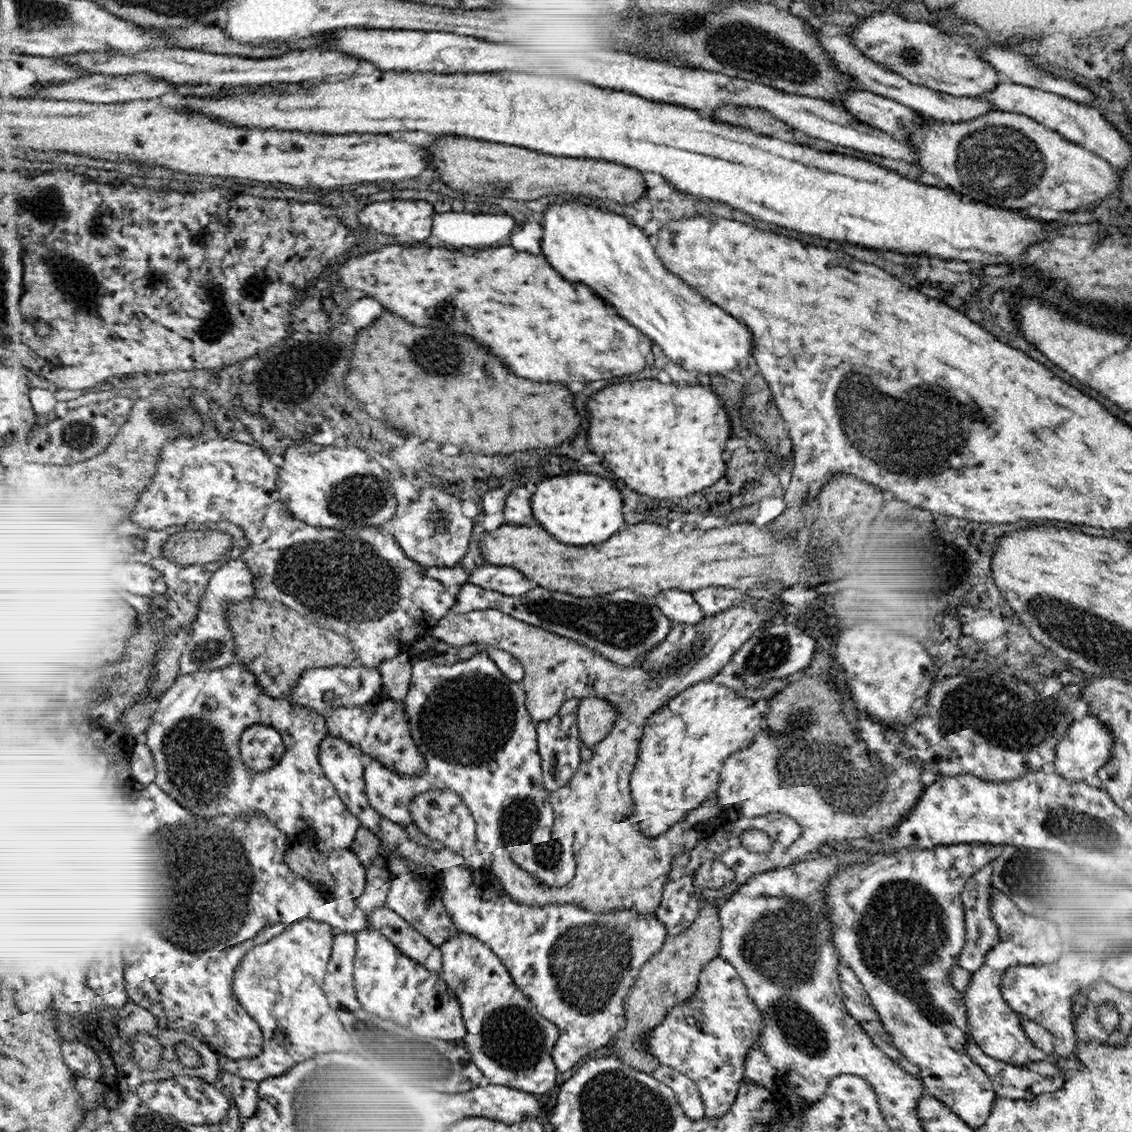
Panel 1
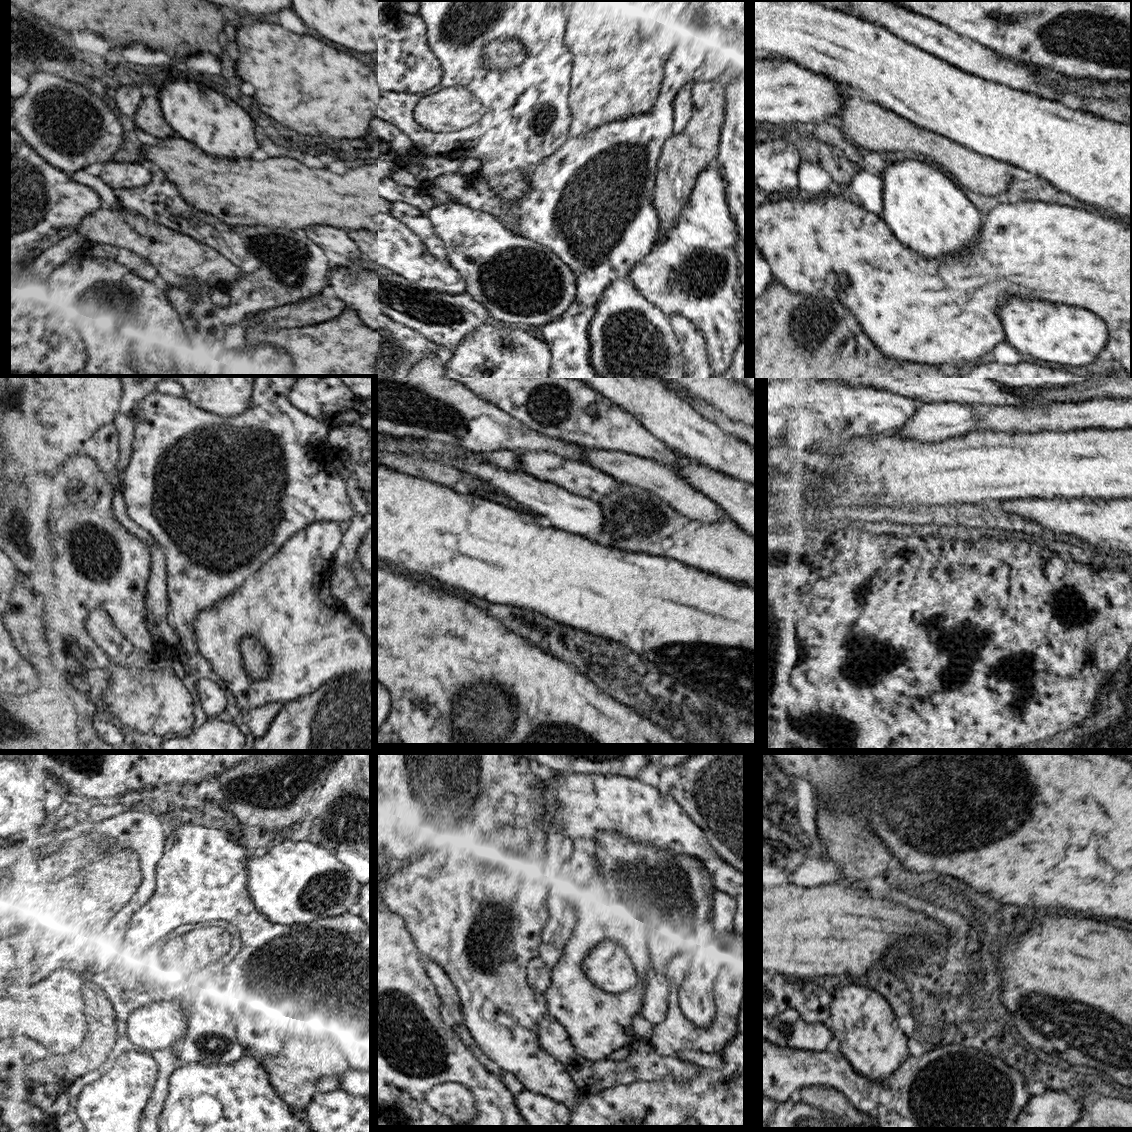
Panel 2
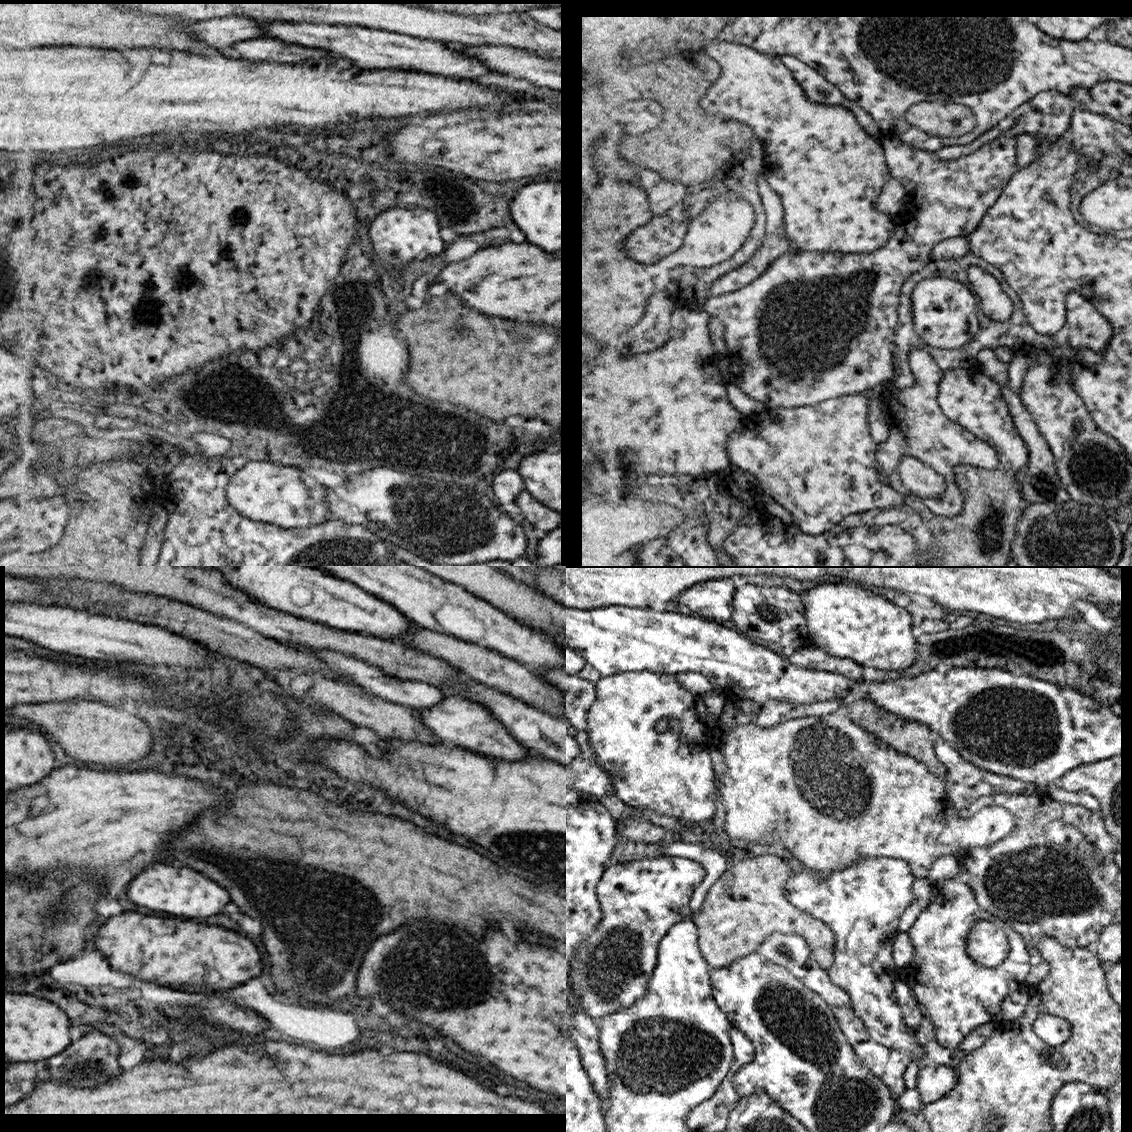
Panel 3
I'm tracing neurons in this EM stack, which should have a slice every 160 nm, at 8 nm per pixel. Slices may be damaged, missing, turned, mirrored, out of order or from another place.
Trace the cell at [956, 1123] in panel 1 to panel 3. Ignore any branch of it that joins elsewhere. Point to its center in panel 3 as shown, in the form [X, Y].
[933, 1082]

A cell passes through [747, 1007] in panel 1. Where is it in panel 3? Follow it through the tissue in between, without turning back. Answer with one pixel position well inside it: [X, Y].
[667, 1054]

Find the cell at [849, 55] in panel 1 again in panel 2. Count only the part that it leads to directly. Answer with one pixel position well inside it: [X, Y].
[636, 470]

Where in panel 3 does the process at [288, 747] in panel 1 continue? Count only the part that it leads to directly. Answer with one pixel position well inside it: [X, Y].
[828, 169]

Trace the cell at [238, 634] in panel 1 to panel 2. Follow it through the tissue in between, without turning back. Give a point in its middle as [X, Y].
[292, 1074]

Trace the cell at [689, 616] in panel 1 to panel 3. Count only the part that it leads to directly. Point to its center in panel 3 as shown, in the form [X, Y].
[711, 600]

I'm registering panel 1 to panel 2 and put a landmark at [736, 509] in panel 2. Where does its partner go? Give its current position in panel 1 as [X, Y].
[1110, 149]

